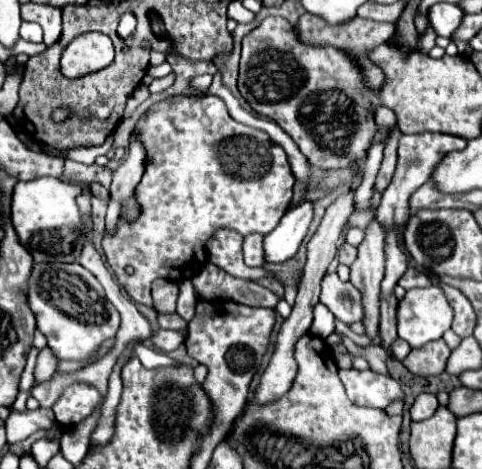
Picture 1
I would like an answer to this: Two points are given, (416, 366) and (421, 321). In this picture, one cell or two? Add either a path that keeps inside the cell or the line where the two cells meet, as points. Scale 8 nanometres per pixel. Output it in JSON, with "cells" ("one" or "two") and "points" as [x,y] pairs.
{"cells":"two","points":[[411,349],[421,348],[422,346],[425,346],[426,344],[433,342],[434,340],[439,340],[442,337]]}

